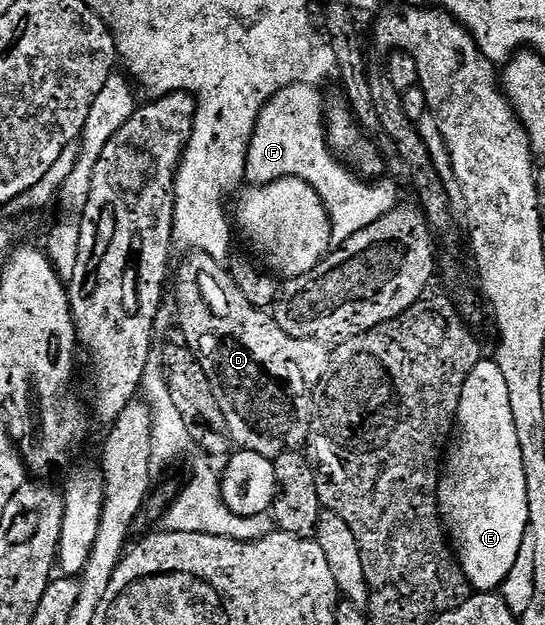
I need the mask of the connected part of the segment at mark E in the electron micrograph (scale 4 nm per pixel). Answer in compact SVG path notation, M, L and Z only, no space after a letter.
M482 361L475 365L475 369L471 369L463 385L455 427L455 442L444 456L441 481L437 485L437 506L441 508L441 522L455 548L457 561L470 588L477 593L493 593L511 573L520 547L529 535L523 449L519 445L519 433L515 433L515 417L511 413L511 397L507 397L507 381L496 362Z

